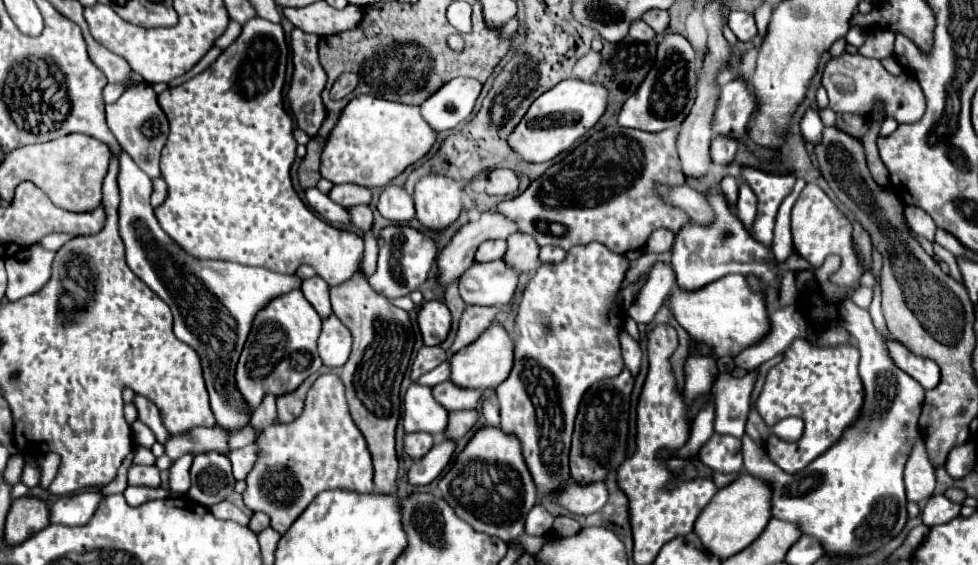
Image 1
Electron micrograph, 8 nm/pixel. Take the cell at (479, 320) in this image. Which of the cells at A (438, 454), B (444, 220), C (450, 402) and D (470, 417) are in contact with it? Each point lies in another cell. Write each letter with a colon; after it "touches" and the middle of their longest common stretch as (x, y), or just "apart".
A: apart
B: apart
C: apart
D: apart

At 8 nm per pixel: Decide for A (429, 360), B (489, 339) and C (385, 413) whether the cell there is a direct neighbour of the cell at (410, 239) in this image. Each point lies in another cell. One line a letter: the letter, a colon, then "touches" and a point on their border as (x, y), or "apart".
A: apart
B: apart
C: touches (377, 290)

